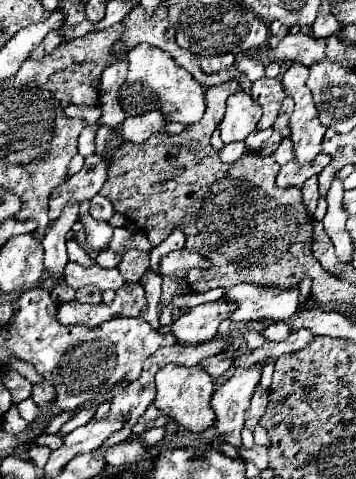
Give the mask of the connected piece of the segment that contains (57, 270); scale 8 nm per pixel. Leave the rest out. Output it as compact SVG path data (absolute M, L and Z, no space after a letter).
M68 204L64 208L62 216L52 224L52 228L46 232L46 236L42 240L44 268L54 280L60 280L64 276L64 266L68 262L66 236L70 232L72 224L76 222L76 214L78 214L78 204Z

